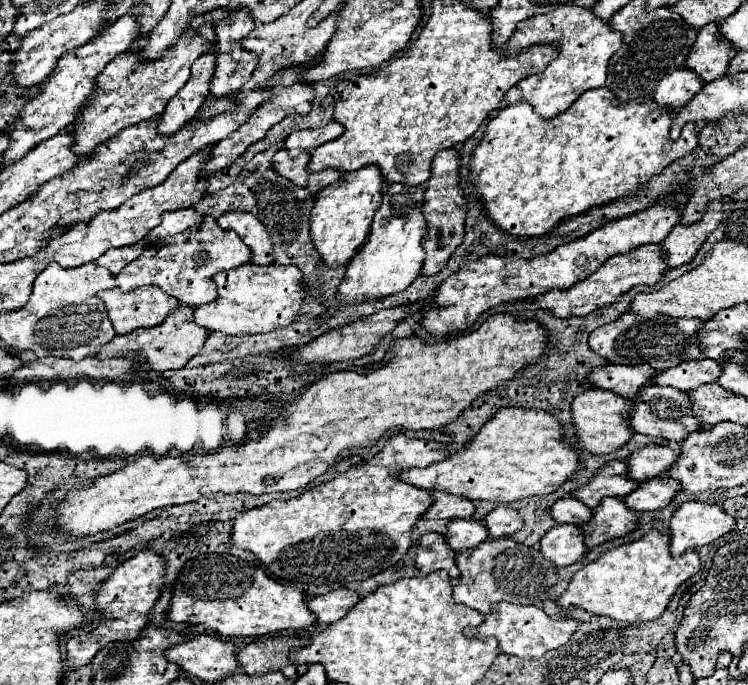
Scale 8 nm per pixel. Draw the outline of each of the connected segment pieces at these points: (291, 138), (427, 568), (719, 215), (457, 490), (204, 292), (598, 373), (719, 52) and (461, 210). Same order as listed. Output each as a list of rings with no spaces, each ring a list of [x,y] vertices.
[[[330,121],[326,127],[320,129],[304,129],[304,131],[294,131],[288,135],[288,139],[284,141],[284,147],[288,149],[288,155],[294,159],[300,153],[310,153],[312,149],[334,141],[336,137],[340,137],[342,133],[342,125],[336,121]]]
[[[426,533],[420,539],[418,555],[416,555],[416,567],[422,575],[440,571],[440,569],[452,569],[456,565],[456,551],[450,549],[446,543],[446,537],[442,533]]]
[[[716,199],[708,205],[708,213],[700,221],[692,225],[676,225],[670,231],[668,239],[662,243],[666,251],[666,263],[670,267],[680,267],[690,263],[700,251],[700,247],[704,245],[704,241],[708,239],[708,235],[720,225],[722,219],[724,219],[722,201]]]
[[[504,409],[462,451],[424,469],[406,469],[400,479],[420,489],[464,495],[472,501],[512,503],[532,495],[554,493],[580,467],[582,461],[572,445],[564,441],[564,427],[554,415],[540,409]]]
[[[204,217],[196,231],[184,231],[148,245],[136,261],[128,263],[120,275],[116,275],[116,283],[122,291],[156,285],[170,297],[176,297],[182,305],[196,307],[216,299],[216,285],[210,281],[212,275],[234,269],[248,261],[250,251],[244,243],[240,243],[240,237],[236,233],[222,231],[212,217]]]
[[[604,365],[592,371],[590,383],[600,389],[614,391],[626,399],[636,399],[646,385],[652,385],[652,379],[658,375],[656,369],[648,365]]]
[[[712,23],[712,27],[698,31],[698,39],[690,47],[686,65],[698,73],[702,83],[710,83],[726,73],[732,53],[732,45],[718,37],[718,25]]]
[[[454,149],[448,151],[440,151],[434,161],[432,161],[432,169],[430,169],[430,179],[426,181],[426,193],[424,193],[424,219],[428,225],[428,233],[422,239],[422,247],[426,251],[424,263],[422,263],[422,273],[424,277],[436,275],[440,273],[448,259],[452,257],[452,253],[456,251],[456,247],[462,243],[464,239],[464,219],[466,219],[466,199],[460,187],[460,175],[458,175],[458,153]]]

